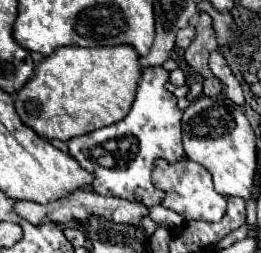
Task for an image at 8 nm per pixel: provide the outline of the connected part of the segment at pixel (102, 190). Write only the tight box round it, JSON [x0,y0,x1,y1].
[67,66,185,206]

